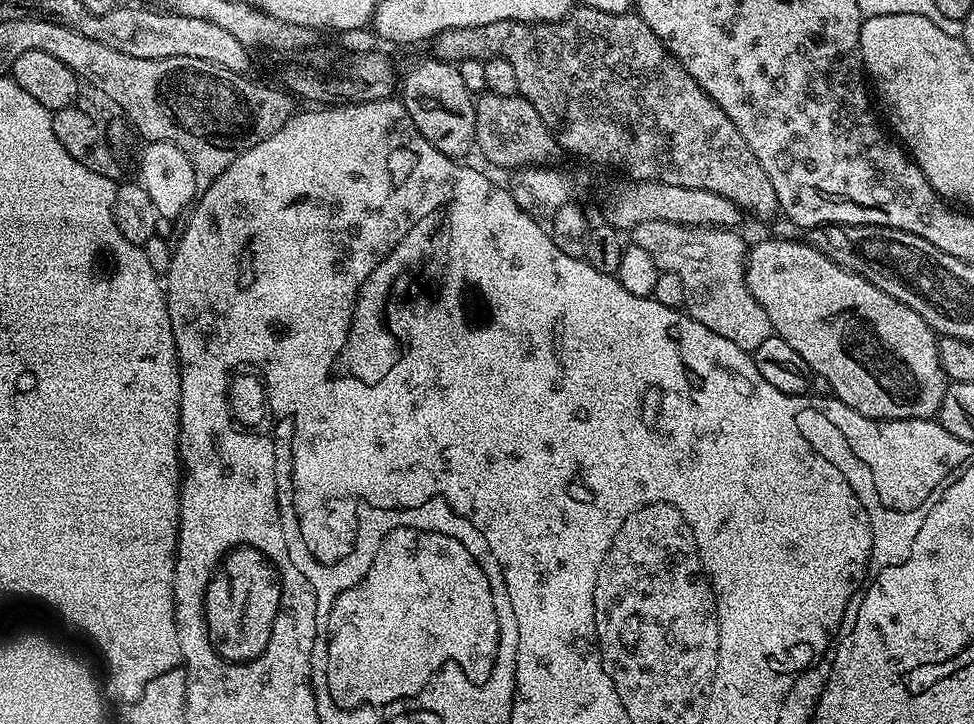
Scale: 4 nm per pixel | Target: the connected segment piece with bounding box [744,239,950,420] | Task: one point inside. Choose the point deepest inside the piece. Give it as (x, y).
(881, 359)

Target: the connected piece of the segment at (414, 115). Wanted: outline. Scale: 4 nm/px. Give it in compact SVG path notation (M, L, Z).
M439 58L420 60L398 84L399 99L406 106L414 126L441 152L453 158L464 158L476 142L476 105L455 63Z

